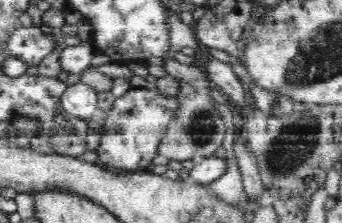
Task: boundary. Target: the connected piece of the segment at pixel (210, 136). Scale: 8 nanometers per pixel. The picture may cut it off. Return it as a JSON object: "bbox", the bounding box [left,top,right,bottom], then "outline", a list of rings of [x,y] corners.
{"bbox":[156,56,227,162],"outline":[[[167,56],[164,60],[164,68],[168,75],[176,80],[180,80],[180,89],[176,97],[180,99],[181,111],[166,131],[162,138],[156,155],[164,155],[169,160],[183,162],[184,160],[198,160],[208,156],[214,156],[214,151],[223,144],[226,137],[227,126],[218,112],[216,101],[210,95],[210,88],[213,87],[209,82],[206,73],[201,66],[185,66],[179,63],[180,60]]]}

